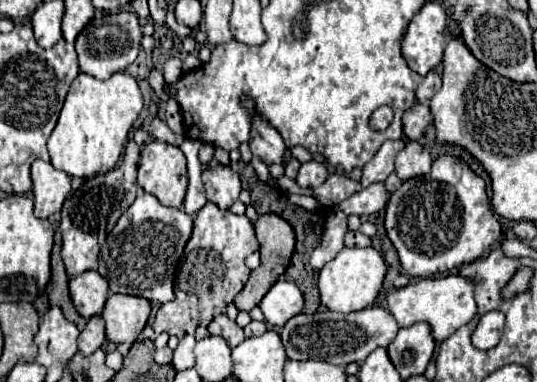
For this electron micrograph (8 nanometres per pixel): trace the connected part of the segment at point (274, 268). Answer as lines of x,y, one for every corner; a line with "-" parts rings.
265,213
255,221
255,231
257,231
257,239
259,239
259,245
261,245
261,249
259,249
261,265
259,265
259,269
255,269
251,273
243,291
233,299
233,303
237,305
239,311
251,311
263,299
263,295
275,285
279,275
287,269
291,255
295,251
295,231
283,217
279,217
275,213

